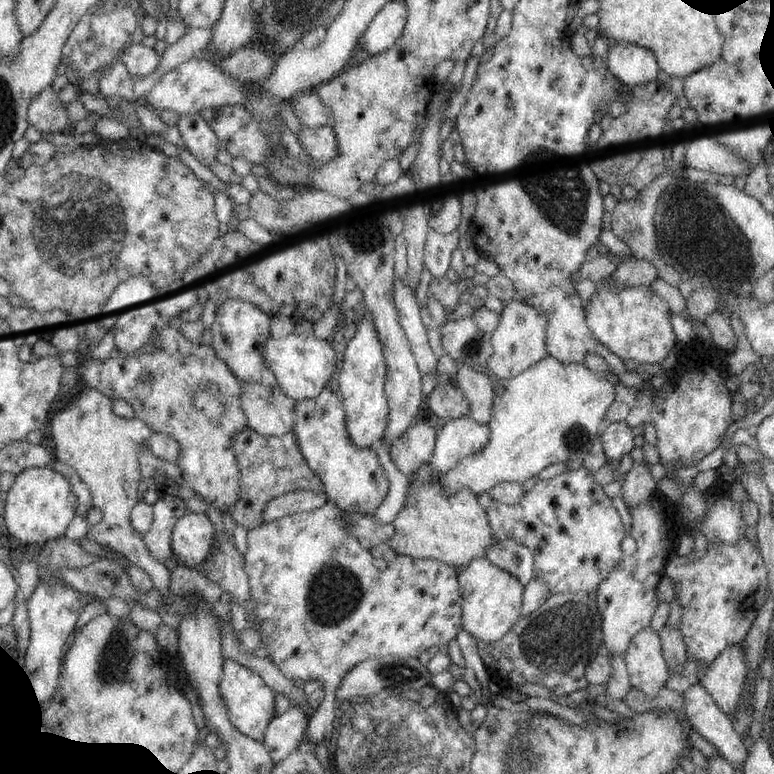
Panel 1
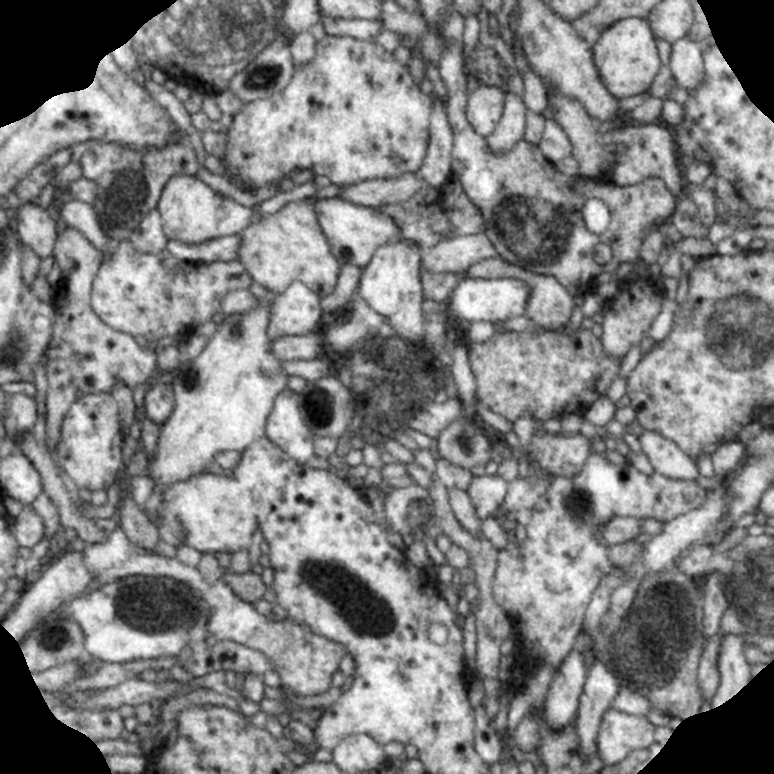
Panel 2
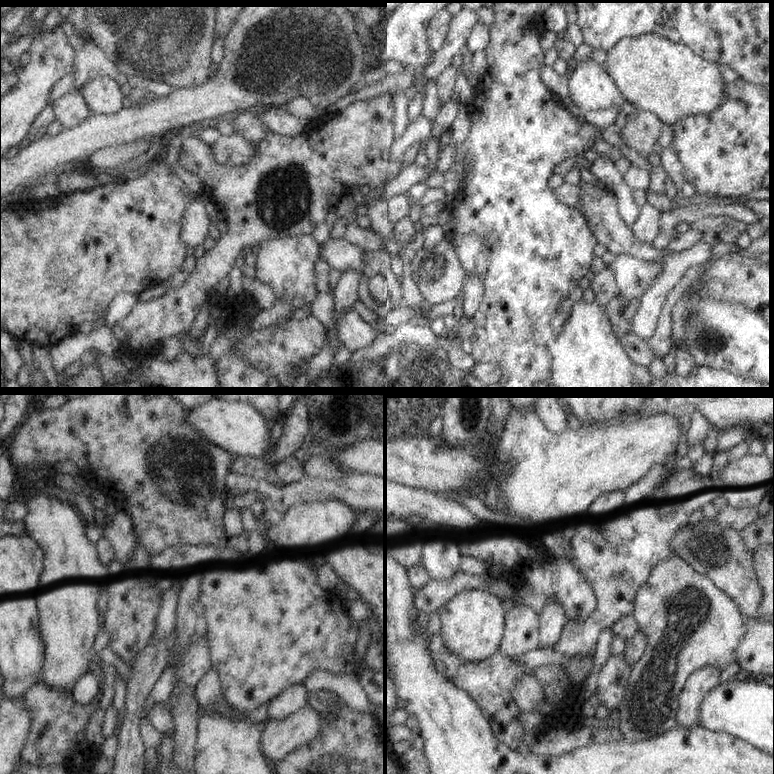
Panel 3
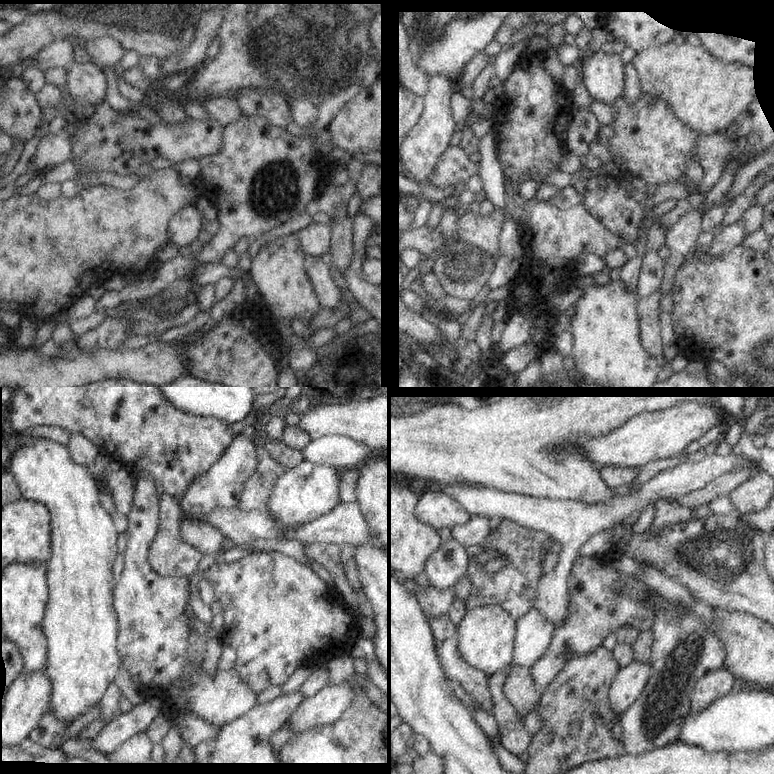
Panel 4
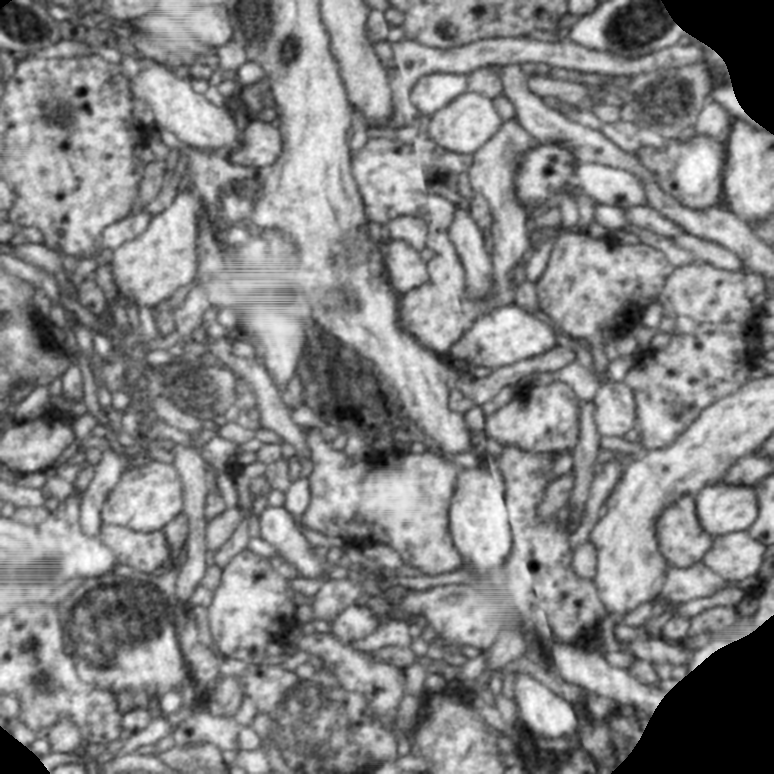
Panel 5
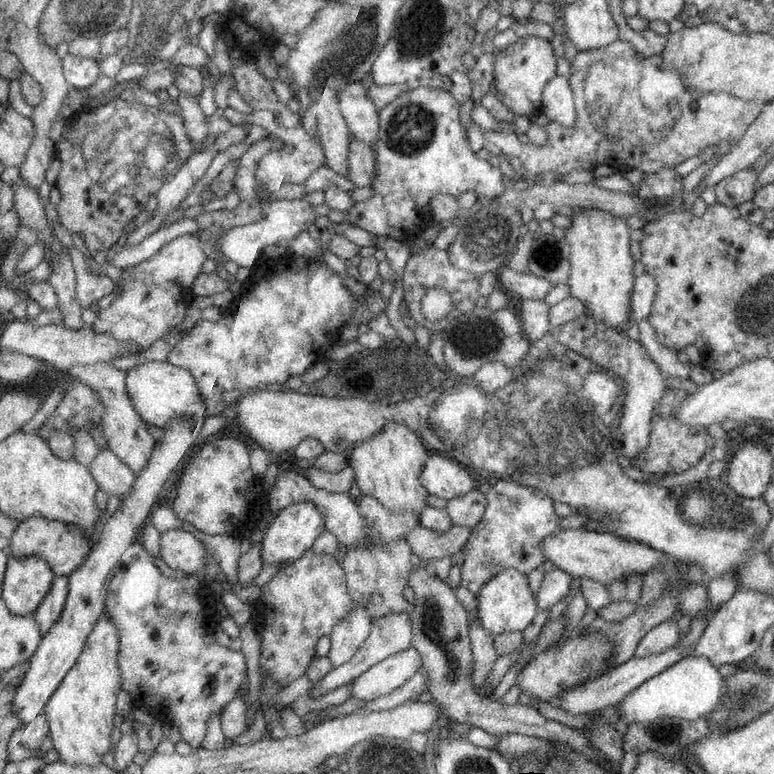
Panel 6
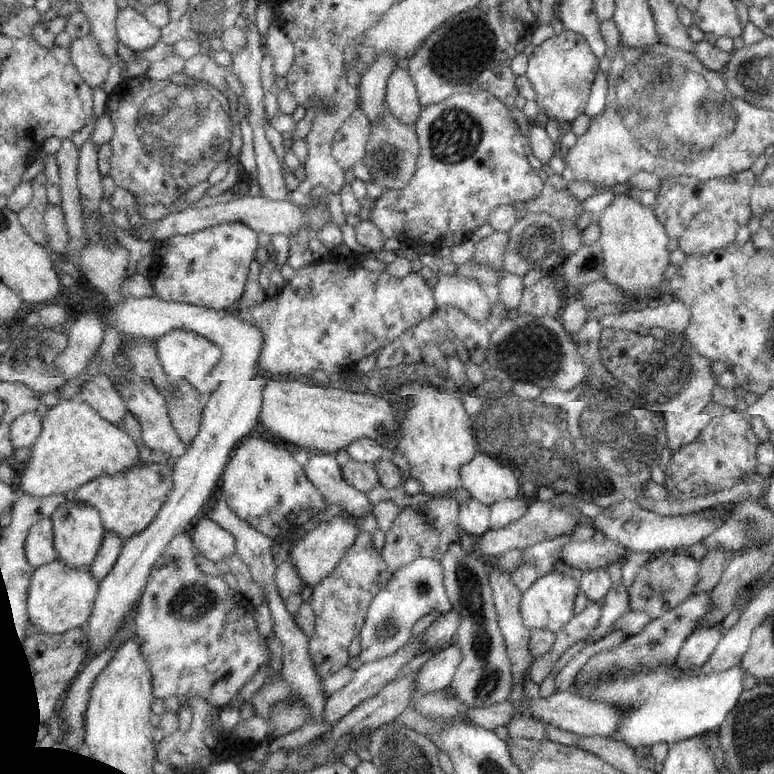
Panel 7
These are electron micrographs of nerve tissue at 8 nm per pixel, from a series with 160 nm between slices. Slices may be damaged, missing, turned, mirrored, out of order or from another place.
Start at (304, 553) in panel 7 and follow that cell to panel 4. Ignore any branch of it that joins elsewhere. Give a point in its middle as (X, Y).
(307, 491)

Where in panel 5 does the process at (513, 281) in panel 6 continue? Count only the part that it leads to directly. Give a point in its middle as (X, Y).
(276, 416)

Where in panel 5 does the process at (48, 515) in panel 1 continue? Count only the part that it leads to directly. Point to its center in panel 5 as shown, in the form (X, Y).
(682, 540)

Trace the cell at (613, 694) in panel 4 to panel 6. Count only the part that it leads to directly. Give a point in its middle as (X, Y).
(663, 637)

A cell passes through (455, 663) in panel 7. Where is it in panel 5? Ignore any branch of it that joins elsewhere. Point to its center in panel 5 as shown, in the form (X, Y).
(606, 185)

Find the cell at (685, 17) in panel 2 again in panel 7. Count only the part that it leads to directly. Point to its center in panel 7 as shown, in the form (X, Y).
(41, 549)

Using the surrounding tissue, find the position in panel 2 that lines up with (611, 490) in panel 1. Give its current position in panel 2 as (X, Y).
(139, 348)

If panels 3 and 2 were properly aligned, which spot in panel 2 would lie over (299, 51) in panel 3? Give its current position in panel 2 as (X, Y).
(640, 640)

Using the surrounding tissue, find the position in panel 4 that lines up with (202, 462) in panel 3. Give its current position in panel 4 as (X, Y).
(205, 428)

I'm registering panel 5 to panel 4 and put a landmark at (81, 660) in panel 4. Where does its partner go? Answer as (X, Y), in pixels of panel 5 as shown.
(758, 417)

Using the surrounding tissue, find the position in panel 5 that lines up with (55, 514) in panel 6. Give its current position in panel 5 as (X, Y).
(638, 535)

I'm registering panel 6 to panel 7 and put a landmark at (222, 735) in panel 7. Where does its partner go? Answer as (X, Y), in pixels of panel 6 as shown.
(193, 742)

